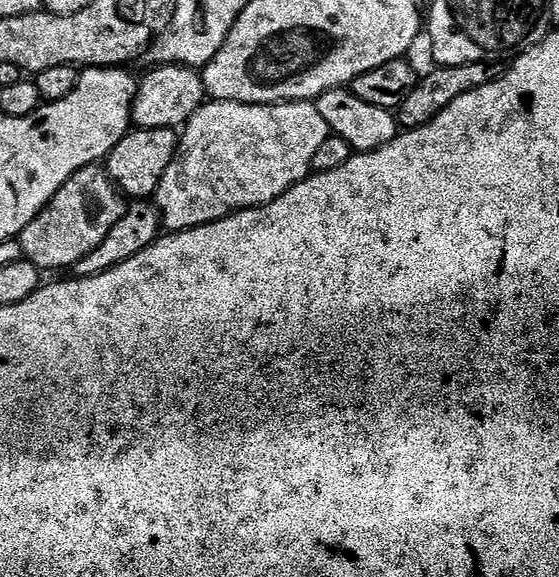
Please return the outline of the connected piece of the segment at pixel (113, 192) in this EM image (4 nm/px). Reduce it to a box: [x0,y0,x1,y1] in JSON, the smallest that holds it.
[22,164,126,269]

